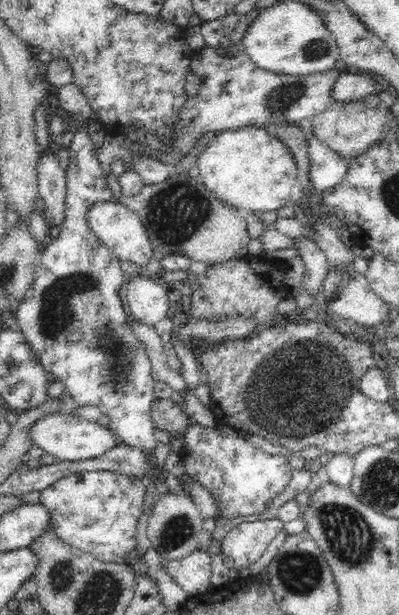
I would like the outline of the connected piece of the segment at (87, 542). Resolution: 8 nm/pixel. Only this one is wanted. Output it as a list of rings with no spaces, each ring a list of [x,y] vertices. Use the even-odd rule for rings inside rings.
[[[98,470],[77,472],[65,476],[41,491],[39,503],[50,513],[50,527],[58,539],[74,548],[92,553],[100,560],[122,563],[130,550],[136,548],[137,525],[144,506],[146,486],[135,476],[126,476],[120,472]]]

